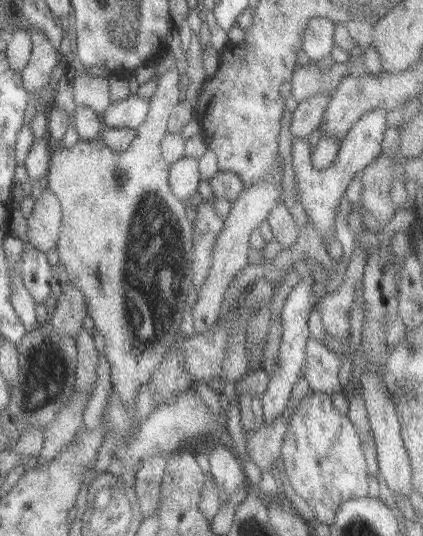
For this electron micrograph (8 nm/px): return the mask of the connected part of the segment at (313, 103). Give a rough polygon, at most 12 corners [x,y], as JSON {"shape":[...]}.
{"shape":[[328,94],[297,102],[290,120],[291,140],[316,131]]}

